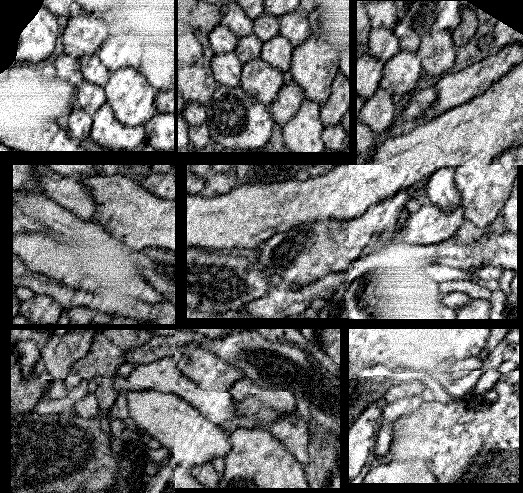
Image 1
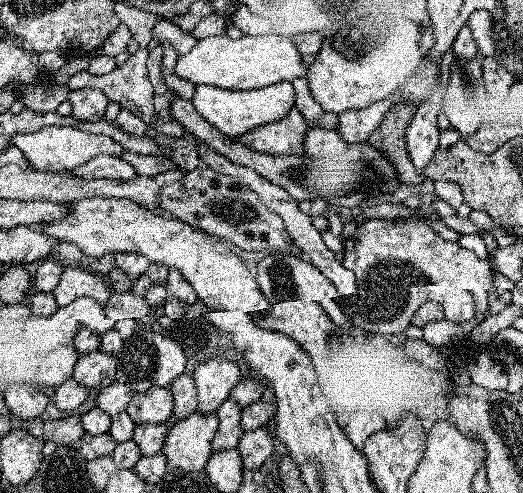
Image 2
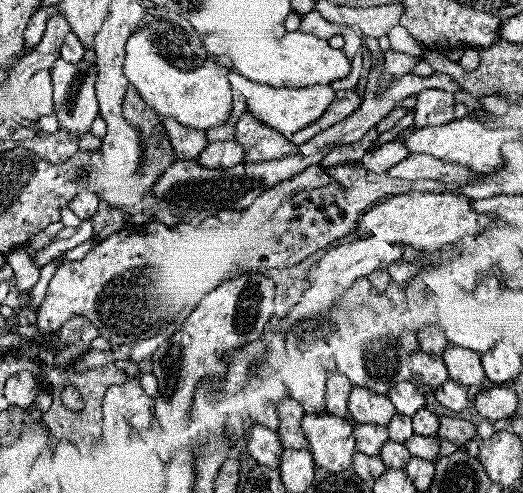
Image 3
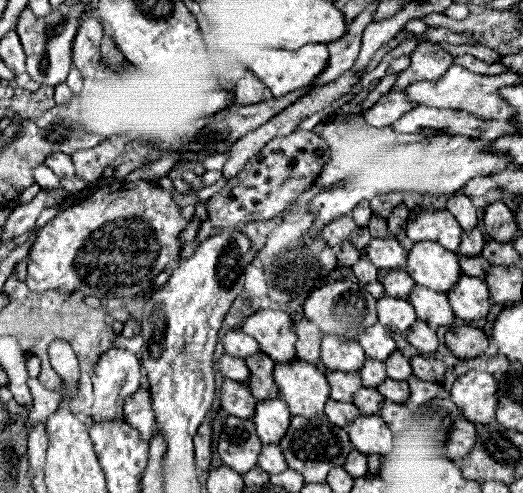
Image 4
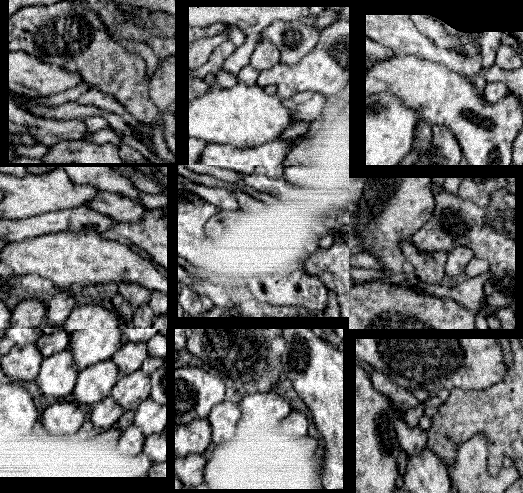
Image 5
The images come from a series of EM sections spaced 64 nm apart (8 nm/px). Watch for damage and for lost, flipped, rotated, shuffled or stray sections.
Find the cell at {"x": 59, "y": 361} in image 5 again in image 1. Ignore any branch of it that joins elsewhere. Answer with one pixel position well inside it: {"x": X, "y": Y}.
{"x": 124, "y": 48}

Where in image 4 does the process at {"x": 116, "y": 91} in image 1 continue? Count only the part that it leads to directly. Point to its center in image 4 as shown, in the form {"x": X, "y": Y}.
{"x": 429, "y": 265}

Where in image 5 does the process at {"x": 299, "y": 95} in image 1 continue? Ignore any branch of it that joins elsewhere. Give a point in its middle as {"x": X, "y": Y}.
{"x": 223, "y": 418}

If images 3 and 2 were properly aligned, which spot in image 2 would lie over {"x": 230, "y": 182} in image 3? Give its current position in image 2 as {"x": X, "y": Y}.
{"x": 307, "y": 170}

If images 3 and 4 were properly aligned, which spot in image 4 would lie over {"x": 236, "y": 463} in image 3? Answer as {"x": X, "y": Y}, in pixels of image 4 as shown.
{"x": 216, "y": 421}

